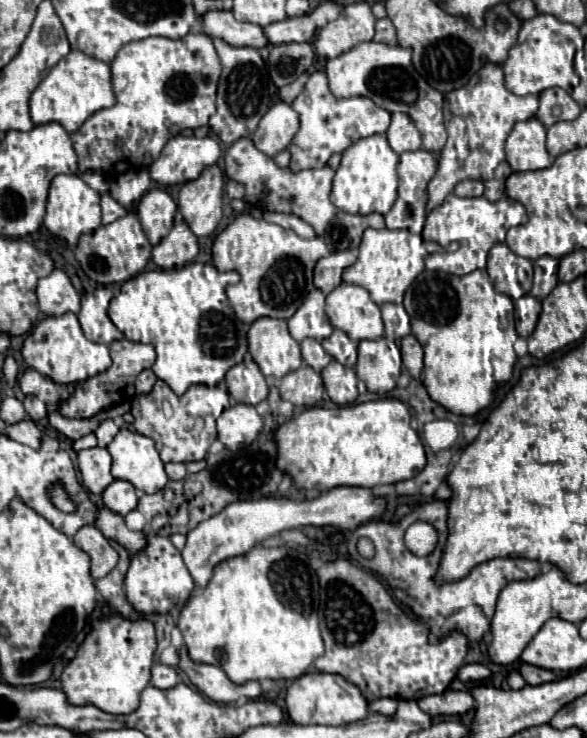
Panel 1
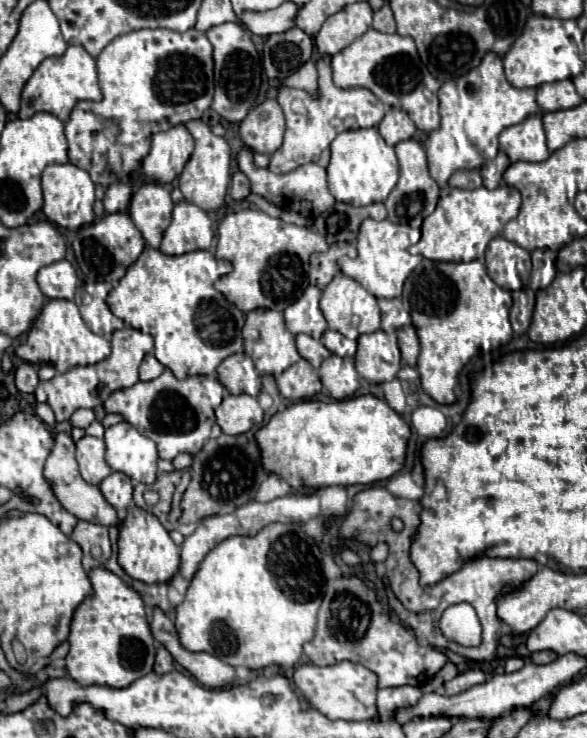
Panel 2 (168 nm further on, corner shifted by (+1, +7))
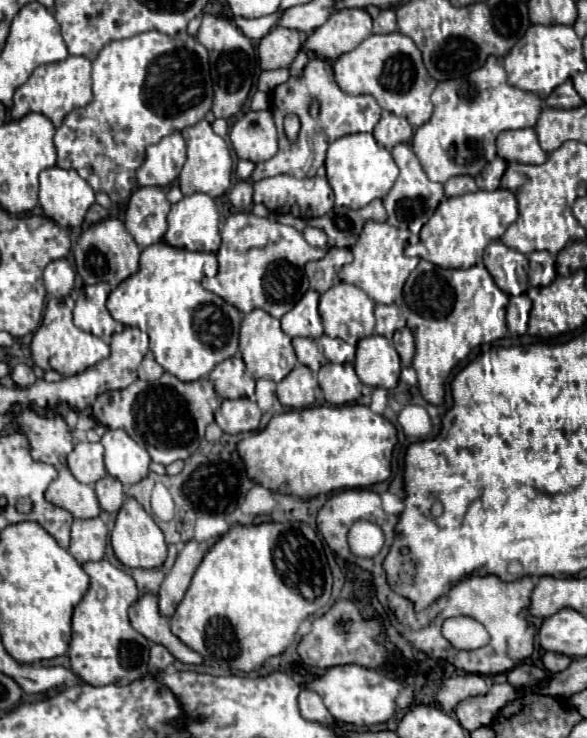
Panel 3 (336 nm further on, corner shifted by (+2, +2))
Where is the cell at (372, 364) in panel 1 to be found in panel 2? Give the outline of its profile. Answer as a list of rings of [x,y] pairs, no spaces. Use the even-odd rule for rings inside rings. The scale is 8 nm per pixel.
[[[376,330],[372,334],[360,334],[357,340],[356,370],[364,380],[374,384],[394,380],[400,370],[400,350],[398,349],[395,336],[386,334],[384,330]]]

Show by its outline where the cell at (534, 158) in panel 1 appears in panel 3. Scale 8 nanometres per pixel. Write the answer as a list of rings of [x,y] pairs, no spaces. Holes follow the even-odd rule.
[[[535,129],[503,131],[497,137],[497,155],[509,163],[531,163],[541,165],[547,161],[547,153],[541,149]]]

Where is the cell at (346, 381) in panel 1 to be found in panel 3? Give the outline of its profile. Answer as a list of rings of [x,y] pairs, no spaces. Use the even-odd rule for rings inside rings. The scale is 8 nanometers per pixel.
[[[327,363],[323,365],[323,369],[319,369],[317,379],[319,379],[325,399],[331,405],[351,403],[361,397],[363,383],[355,375],[355,369],[351,363],[343,363],[343,365]]]

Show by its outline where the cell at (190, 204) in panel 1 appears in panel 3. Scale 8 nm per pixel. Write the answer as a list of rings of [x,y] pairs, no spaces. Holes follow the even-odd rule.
[[[205,119],[199,121],[197,125],[183,129],[181,135],[187,143],[187,161],[179,175],[179,187],[183,195],[207,193],[209,197],[221,197],[229,189],[231,173],[233,173],[233,161],[231,161],[231,153],[229,153],[225,139],[215,135],[211,125]]]

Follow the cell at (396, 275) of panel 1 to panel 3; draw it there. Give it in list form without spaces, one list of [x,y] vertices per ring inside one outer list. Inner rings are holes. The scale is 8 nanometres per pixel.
[[[417,217],[407,229],[399,229],[399,227],[391,227],[389,223],[367,221],[367,225],[363,227],[363,233],[359,235],[359,241],[351,249],[355,261],[351,265],[345,265],[339,271],[339,279],[363,289],[376,304],[395,303],[402,297],[403,285],[409,273],[419,263],[419,259],[407,257],[404,248],[408,244],[415,244],[419,241],[419,233],[425,222],[424,217]]]

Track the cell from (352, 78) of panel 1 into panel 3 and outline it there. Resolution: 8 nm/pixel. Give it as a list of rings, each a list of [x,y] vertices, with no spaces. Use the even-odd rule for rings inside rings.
[[[401,33],[369,35],[357,49],[341,55],[333,63],[333,69],[335,81],[345,93],[373,95],[381,109],[405,117],[413,127],[425,125],[431,119],[431,93],[437,87],[437,81],[427,73],[421,61],[421,53],[409,37]]]

